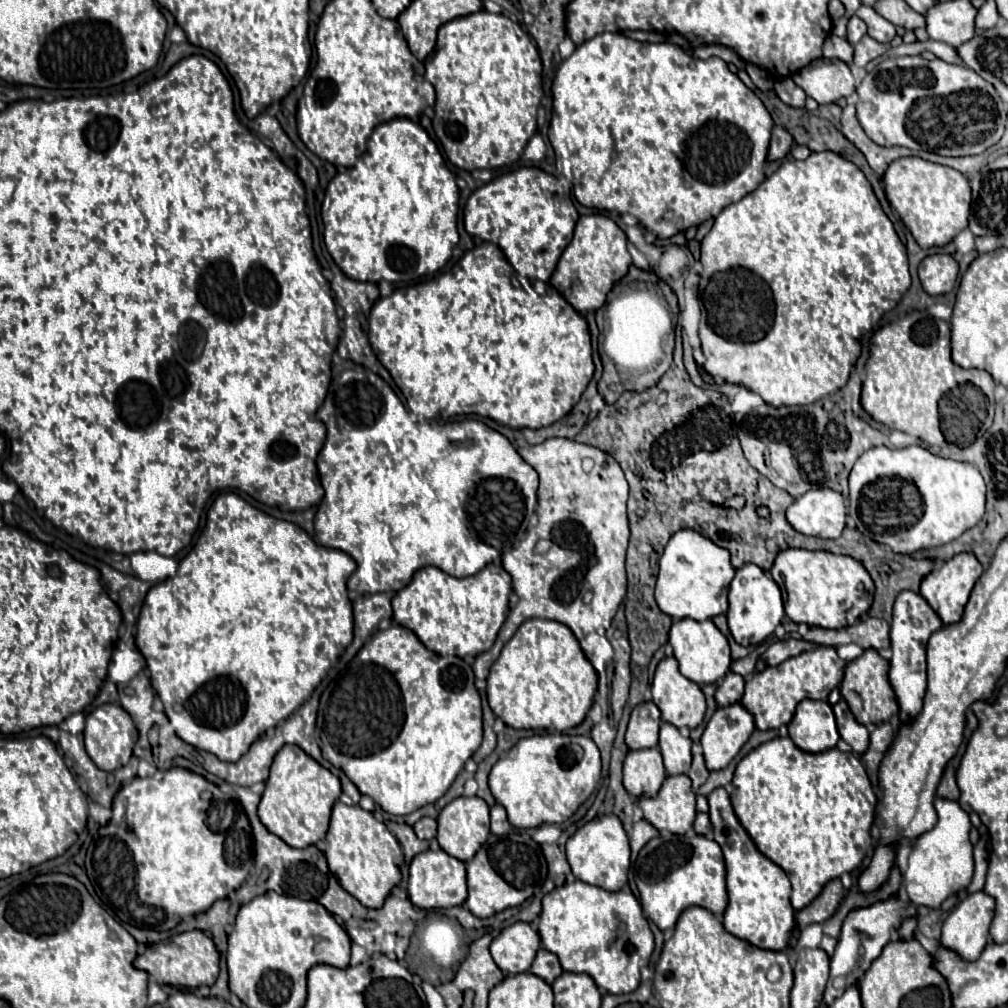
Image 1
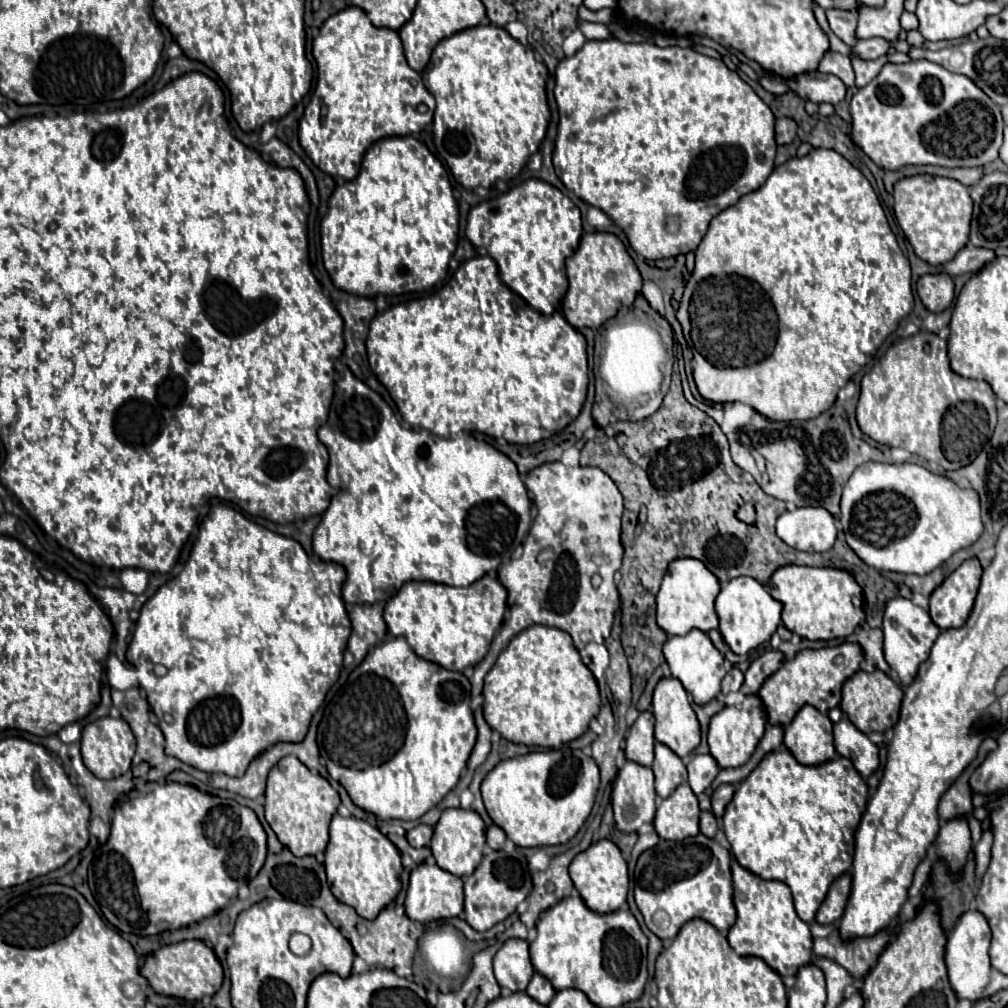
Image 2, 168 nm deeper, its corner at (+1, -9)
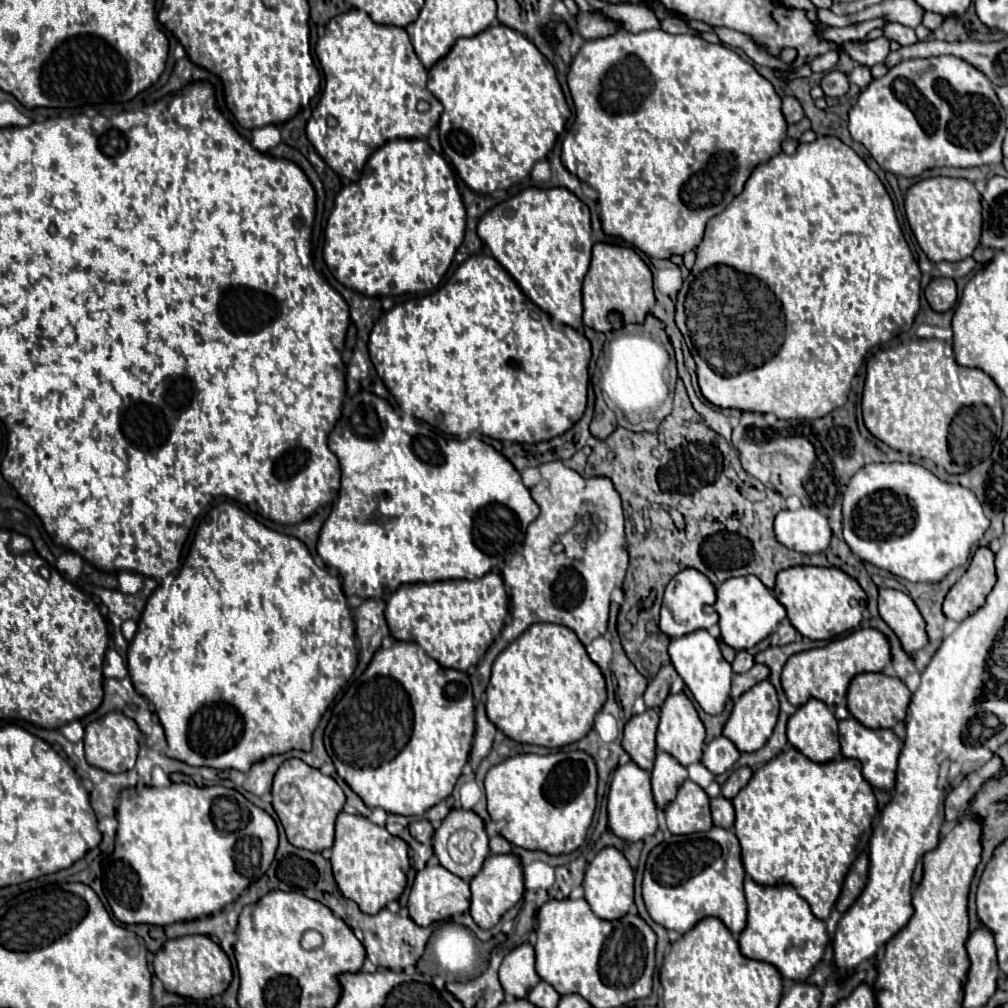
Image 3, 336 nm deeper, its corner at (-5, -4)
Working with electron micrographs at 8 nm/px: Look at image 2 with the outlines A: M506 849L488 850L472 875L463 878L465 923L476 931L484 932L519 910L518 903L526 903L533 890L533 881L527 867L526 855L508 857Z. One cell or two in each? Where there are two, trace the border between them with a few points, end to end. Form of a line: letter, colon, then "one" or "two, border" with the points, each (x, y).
A: one

